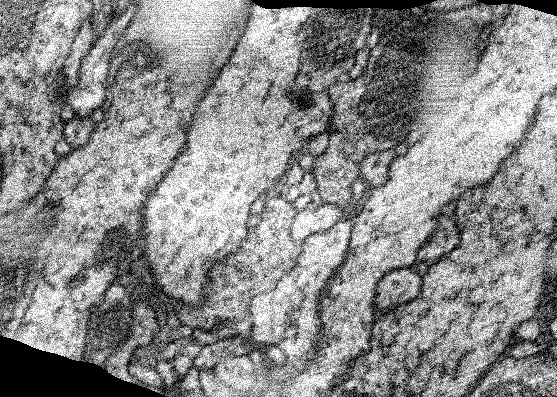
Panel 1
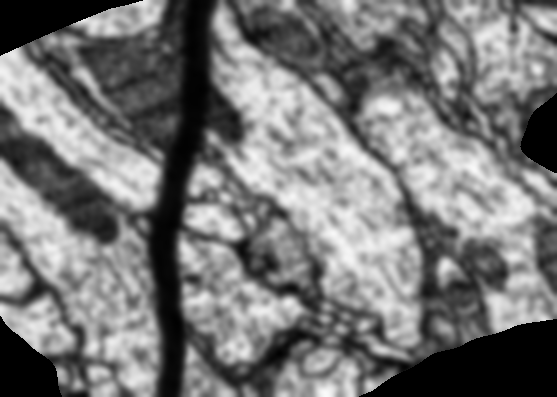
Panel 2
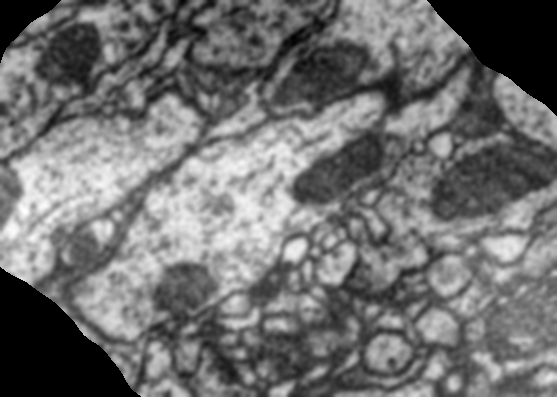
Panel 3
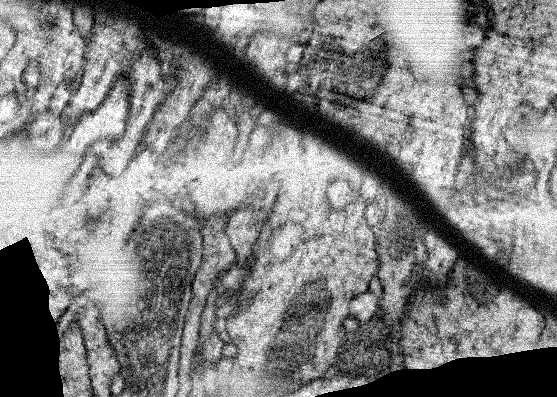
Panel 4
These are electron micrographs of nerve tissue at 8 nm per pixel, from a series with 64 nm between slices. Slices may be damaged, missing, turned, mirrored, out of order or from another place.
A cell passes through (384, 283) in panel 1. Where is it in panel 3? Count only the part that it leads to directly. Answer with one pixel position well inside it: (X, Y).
(385, 352)

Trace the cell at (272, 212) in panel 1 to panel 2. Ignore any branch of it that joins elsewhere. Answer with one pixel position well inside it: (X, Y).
(279, 249)

